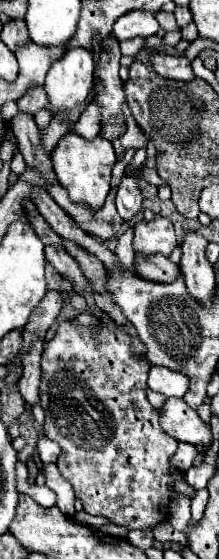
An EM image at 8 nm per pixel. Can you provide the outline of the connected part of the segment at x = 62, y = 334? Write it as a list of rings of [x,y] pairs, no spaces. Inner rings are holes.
[[[71,320],[59,324],[57,334],[45,344],[41,356],[41,406],[45,410],[45,434],[61,446],[61,458],[57,468],[73,484],[77,498],[83,500],[85,512],[93,516],[105,516],[117,526],[155,528],[167,518],[167,506],[173,492],[183,492],[189,498],[195,490],[189,490],[183,474],[169,470],[171,456],[177,450],[177,440],[161,428],[159,412],[147,400],[147,374],[149,362],[143,356],[135,356],[131,336],[117,326],[117,330],[105,326],[93,336],[93,330],[79,326]]]

